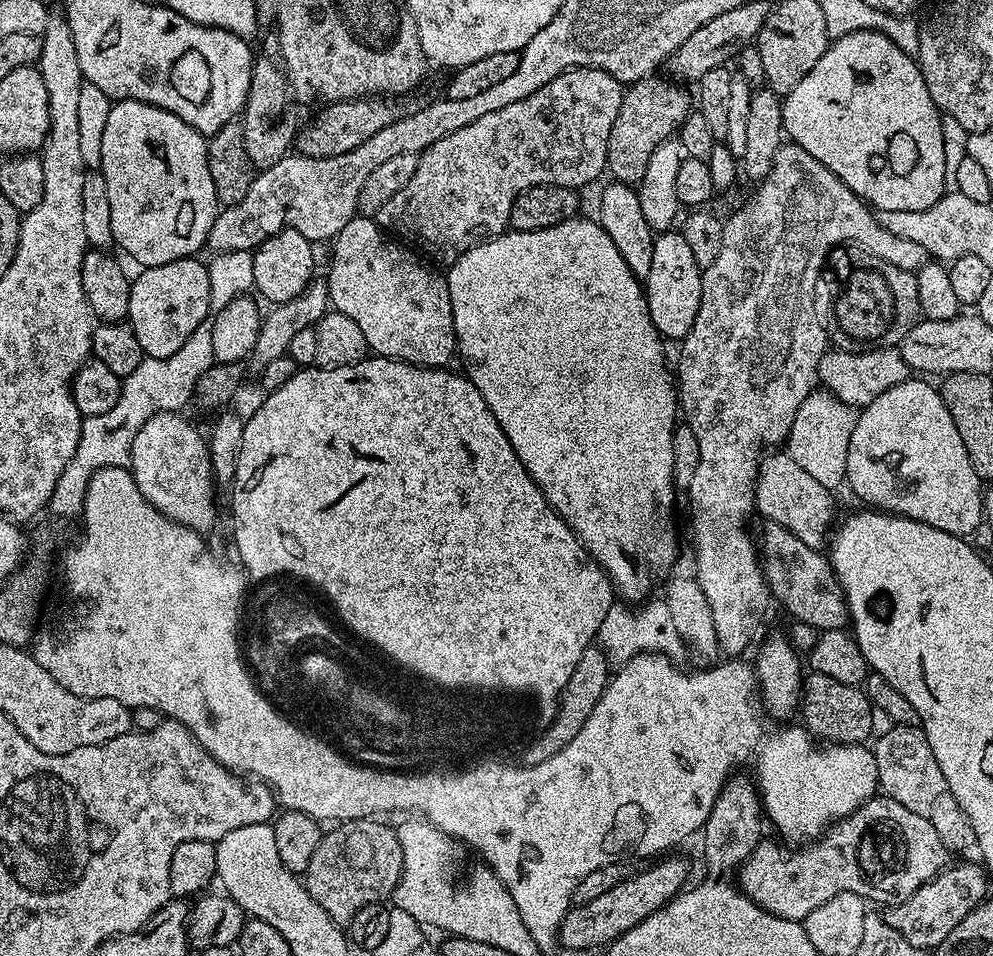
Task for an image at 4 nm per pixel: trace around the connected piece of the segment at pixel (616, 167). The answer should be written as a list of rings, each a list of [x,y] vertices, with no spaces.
[[[668,78],[656,79],[639,80],[636,84],[627,85],[622,106],[618,106],[618,118],[614,118],[608,139],[606,172],[613,181],[639,185],[642,174],[646,174],[646,162],[650,162],[650,154],[654,154],[660,143],[669,139],[689,112],[693,111],[694,100],[689,89],[688,92],[684,89],[687,87]]]

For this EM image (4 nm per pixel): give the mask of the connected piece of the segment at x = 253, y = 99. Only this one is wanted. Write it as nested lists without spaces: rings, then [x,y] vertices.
[[[257,57],[253,61],[250,90],[248,91],[247,102],[244,104],[244,110],[240,120],[243,126],[246,154],[249,155],[251,164],[256,167],[257,171],[261,172],[269,169],[270,166],[277,165],[284,156],[289,155],[298,131],[296,112],[292,104],[294,105],[290,85],[281,65],[273,57],[272,59]]]

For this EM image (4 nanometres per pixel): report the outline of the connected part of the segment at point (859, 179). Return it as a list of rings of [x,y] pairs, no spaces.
[[[862,30],[831,41],[826,54],[822,54],[822,58],[818,58],[814,70],[810,70],[810,74],[806,74],[806,78],[802,78],[802,82],[798,82],[798,86],[794,86],[794,90],[790,90],[790,94],[783,97],[782,103],[784,106],[782,122],[787,139],[793,144],[802,146],[802,150],[806,150],[806,154],[814,154],[814,158],[818,158],[818,162],[822,162],[822,166],[826,166],[831,172],[838,174],[840,181],[855,196],[867,201],[873,209],[880,212],[926,210],[930,206],[934,206],[934,202],[938,202],[941,196],[945,195],[946,162],[950,158],[950,152],[944,149],[943,122],[945,123],[945,121],[942,119],[942,113],[937,108],[934,98],[930,98],[930,90],[926,90],[924,76],[920,72],[920,65],[914,59],[913,53],[904,52],[886,34]]]

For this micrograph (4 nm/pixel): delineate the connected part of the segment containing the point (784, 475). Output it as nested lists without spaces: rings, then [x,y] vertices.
[[[772,450],[761,459],[760,473],[756,476],[756,512],[764,515],[765,521],[790,530],[790,534],[806,542],[806,546],[817,550],[825,547],[837,519],[836,500],[832,496],[835,495],[830,489],[810,478],[787,451]]]

